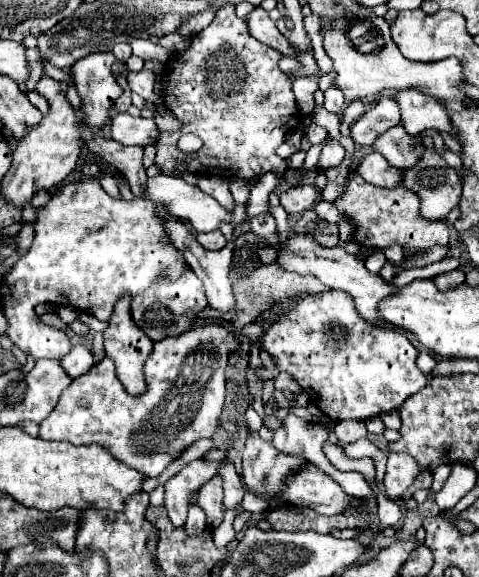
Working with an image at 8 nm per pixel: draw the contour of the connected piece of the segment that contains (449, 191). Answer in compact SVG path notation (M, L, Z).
M430 137L424 139L424 159L420 159L412 169L406 169L402 173L402 185L410 191L414 191L420 197L420 215L428 221L444 221L446 215L458 207L462 187L460 187L460 177L454 167L446 165L446 161L436 153L434 141Z

